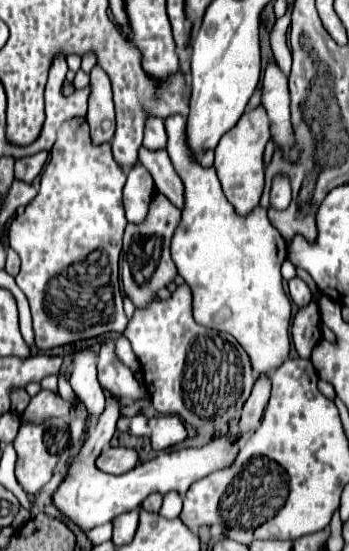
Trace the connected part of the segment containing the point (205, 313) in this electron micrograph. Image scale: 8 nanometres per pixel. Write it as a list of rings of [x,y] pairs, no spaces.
[[[172,115],[166,119],[166,131],[168,131],[168,145],[166,151],[174,163],[174,169],[184,181],[186,187],[186,207],[182,209],[182,223],[178,225],[178,231],[174,233],[172,243],[172,259],[178,267],[178,273],[184,277],[184,281],[190,285],[194,295],[194,319],[210,329],[230,333],[238,339],[238,343],[246,349],[250,355],[254,375],[268,373],[272,369],[278,369],[280,363],[288,357],[290,351],[290,317],[292,317],[292,303],[284,291],[280,267],[286,261],[286,241],[278,231],[270,225],[266,211],[262,207],[256,207],[248,219],[240,219],[234,211],[234,207],[228,203],[220,189],[220,181],[216,177],[214,167],[204,169],[200,163],[194,163],[186,143],[184,143],[184,127],[186,117]]]

